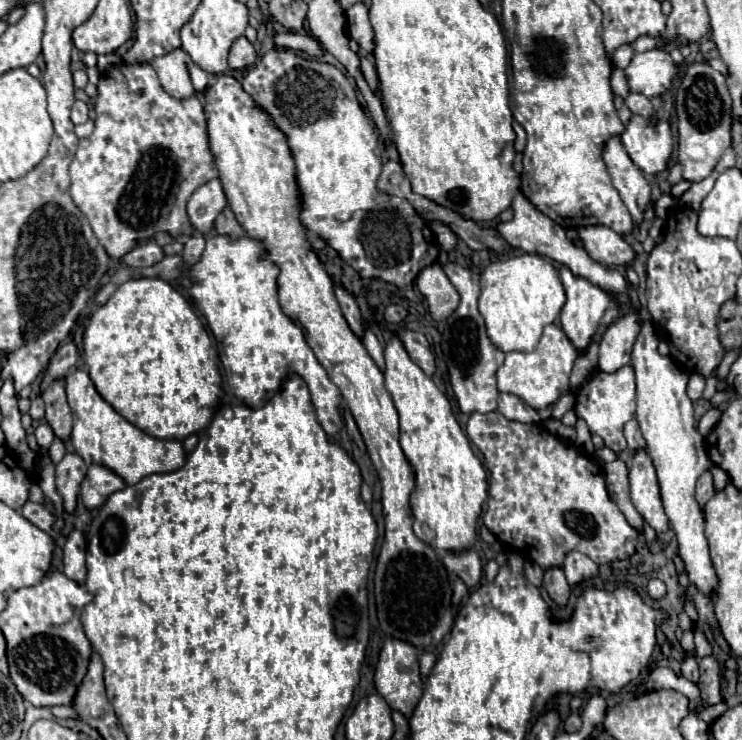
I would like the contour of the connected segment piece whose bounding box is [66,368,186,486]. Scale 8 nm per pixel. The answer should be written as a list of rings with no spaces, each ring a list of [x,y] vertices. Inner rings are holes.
[[[78,368],[70,376],[66,376],[66,394],[74,416],[72,444],[86,464],[100,464],[106,466],[108,470],[114,470],[120,478],[124,478],[128,486],[140,482],[150,474],[174,472],[184,466],[186,452],[182,442],[178,440],[162,442],[158,438],[144,434],[140,428],[132,426],[112,406],[108,406],[104,398],[100,398],[96,388],[92,386],[90,376],[84,370]]]

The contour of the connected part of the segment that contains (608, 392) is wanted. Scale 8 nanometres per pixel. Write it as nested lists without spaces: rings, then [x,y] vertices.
[[[630,366],[620,368],[614,374],[604,374],[598,372],[594,378],[590,378],[576,396],[576,408],[574,408],[578,418],[584,418],[588,424],[588,430],[592,434],[602,436],[606,446],[620,456],[626,450],[626,440],[622,434],[622,426],[634,418],[636,412],[636,386],[634,386],[634,370]]]

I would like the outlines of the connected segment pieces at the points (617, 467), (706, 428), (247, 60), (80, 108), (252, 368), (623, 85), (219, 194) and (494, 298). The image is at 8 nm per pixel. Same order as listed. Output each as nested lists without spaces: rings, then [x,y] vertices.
[[[614,460],[612,464],[606,464],[604,476],[608,482],[608,492],[612,494],[612,500],[620,506],[620,512],[626,516],[628,524],[634,530],[642,530],[644,518],[636,512],[636,508],[628,496],[628,468],[626,468],[626,464],[622,460]]]
[[[712,408],[712,410],[708,410],[704,416],[702,416],[702,420],[698,422],[698,432],[702,434],[702,436],[706,436],[714,426],[716,426],[716,422],[720,420],[720,410],[716,410],[716,408]]]
[[[242,36],[238,38],[232,48],[230,48],[230,56],[228,56],[228,66],[232,70],[246,70],[248,66],[252,66],[256,62],[256,50],[254,46]]]
[[[76,100],[74,106],[72,106],[72,122],[74,124],[82,124],[86,120],[88,120],[88,106],[84,102]]]
[[[224,236],[208,238],[200,262],[190,268],[190,276],[196,282],[190,288],[190,296],[224,350],[220,361],[234,396],[252,410],[262,408],[280,390],[288,374],[298,374],[310,388],[320,426],[328,434],[328,440],[336,442],[336,434],[342,428],[338,410],[340,390],[304,342],[304,332],[282,314],[276,286],[278,270],[276,264],[264,262],[264,254],[262,244],[248,236],[238,240]]]
[[[614,68],[612,72],[612,92],[626,98],[630,92],[628,92],[628,82],[624,78],[624,72],[620,68]]]
[[[218,178],[200,186],[188,200],[188,216],[194,228],[202,234],[210,234],[216,216],[226,208],[226,196]]]
[[[522,254],[508,260],[492,262],[480,274],[478,312],[486,322],[488,338],[498,350],[532,352],[546,324],[552,324],[566,302],[562,282],[550,260],[538,254]]]

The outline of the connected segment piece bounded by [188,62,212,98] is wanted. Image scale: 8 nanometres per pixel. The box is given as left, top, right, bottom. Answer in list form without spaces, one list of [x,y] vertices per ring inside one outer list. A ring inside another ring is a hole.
[[[188,62],[188,72],[190,72],[190,78],[192,78],[192,86],[196,90],[196,96],[202,98],[206,88],[212,84],[212,78],[210,74],[206,74],[202,68],[198,68],[194,62]]]

